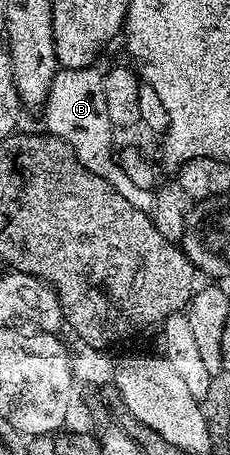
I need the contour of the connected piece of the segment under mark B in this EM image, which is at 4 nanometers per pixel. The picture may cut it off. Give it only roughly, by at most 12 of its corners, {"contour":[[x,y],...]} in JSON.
{"contour":[[58,68],[46,130],[139,211],[156,192],[126,177],[102,70]]}

